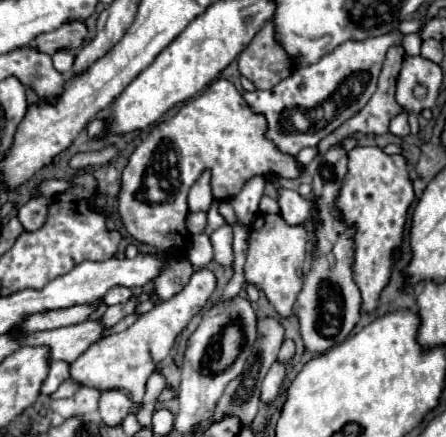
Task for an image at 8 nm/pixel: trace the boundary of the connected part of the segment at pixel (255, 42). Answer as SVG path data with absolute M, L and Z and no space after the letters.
M269 22L237 56L237 66L239 72L249 78L259 90L273 88L293 72L293 62L275 42L275 30Z

